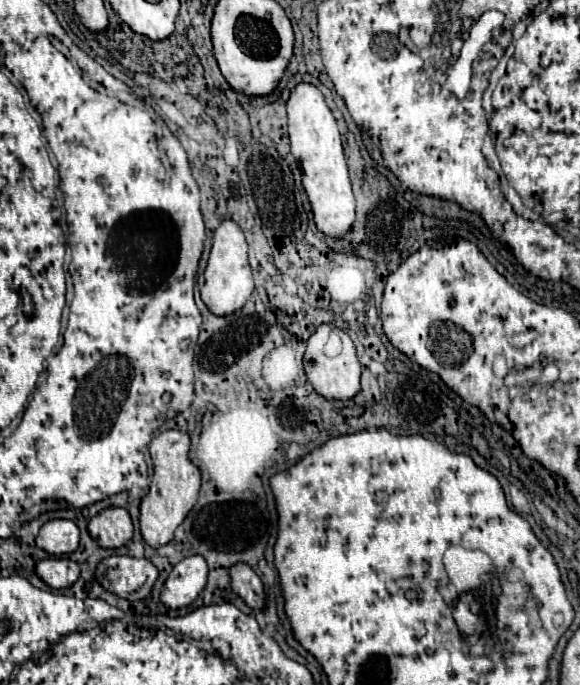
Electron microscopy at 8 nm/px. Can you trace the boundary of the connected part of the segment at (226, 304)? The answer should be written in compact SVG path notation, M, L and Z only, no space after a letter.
M226 219L214 231L214 245L210 251L210 259L208 259L204 277L206 277L206 283L200 289L202 301L218 317L224 317L224 315L230 315L230 313L242 309L244 303L250 299L254 283L252 283L252 271L250 271L248 255L246 255L246 239L234 221Z

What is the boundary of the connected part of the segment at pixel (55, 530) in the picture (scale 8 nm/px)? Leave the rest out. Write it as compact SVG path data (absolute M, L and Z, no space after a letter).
M52 519L42 525L36 545L52 555L74 553L80 543L80 531L74 521L68 519Z

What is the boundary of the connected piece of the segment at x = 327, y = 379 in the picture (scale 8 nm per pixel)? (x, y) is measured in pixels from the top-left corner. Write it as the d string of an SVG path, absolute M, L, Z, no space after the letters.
M320 325L316 333L308 339L308 349L304 355L304 371L312 387L326 399L348 401L360 391L360 361L352 339L334 325Z

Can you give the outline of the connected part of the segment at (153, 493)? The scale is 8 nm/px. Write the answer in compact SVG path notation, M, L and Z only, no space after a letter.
M164 431L150 441L148 449L154 463L154 479L148 495L140 503L140 531L148 545L160 547L172 541L174 531L198 501L200 469L188 457L188 451L190 451L188 433Z

